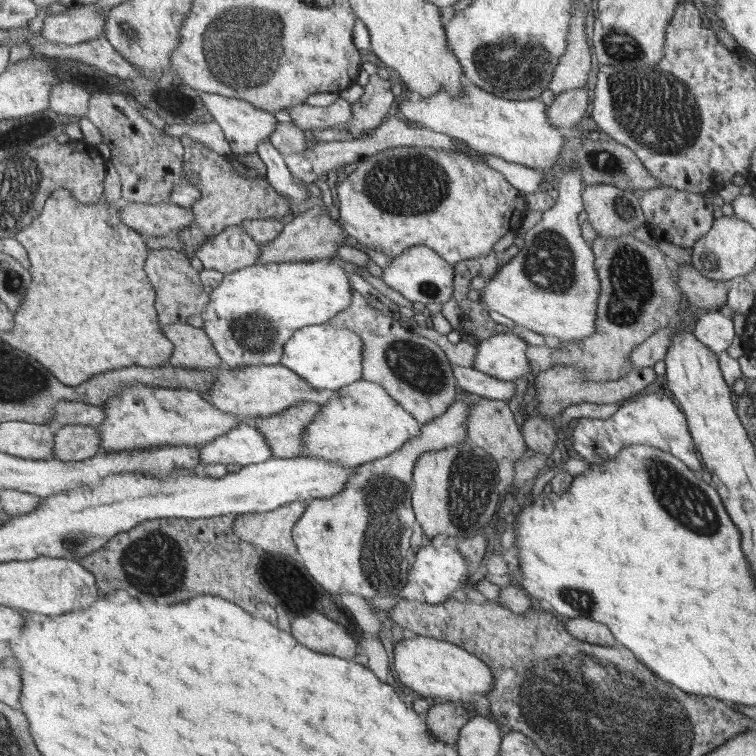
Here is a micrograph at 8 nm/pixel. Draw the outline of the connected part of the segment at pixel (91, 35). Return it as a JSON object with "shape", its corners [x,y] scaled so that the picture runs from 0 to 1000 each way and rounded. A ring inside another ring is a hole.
{"shape":[[[122,7],[99,8],[58,25],[53,41],[58,53],[97,60],[139,48],[143,15],[128,15]]]}

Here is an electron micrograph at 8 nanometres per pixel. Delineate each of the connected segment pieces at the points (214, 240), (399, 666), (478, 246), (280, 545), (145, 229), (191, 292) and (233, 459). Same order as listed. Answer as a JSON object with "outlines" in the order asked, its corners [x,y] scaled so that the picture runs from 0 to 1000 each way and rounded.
{"outlines":[[[[303,299],[286,312],[267,319],[259,332],[272,357],[287,357],[294,362],[333,352],[341,345],[347,323],[339,320],[323,300]]],[[[554,841],[526,847],[521,856],[519,889],[526,892],[528,902],[542,909],[561,923],[582,922],[586,929],[602,927],[620,934],[624,923],[638,923],[653,909],[655,894],[649,884],[631,866],[585,845]]],[[[553,193],[545,194],[524,194],[520,197],[511,197],[493,205],[485,206],[475,213],[475,218],[460,225],[455,234],[451,234],[447,242],[447,265],[444,270],[448,272],[448,292],[452,302],[459,307],[460,312],[471,315],[481,325],[508,333],[508,336],[526,339],[537,333],[545,324],[567,325],[571,331],[578,332],[585,341],[590,343],[598,352],[606,344],[622,344],[623,341],[635,341],[646,337],[653,323],[672,310],[675,304],[687,302],[688,286],[693,280],[693,259],[683,251],[683,247],[663,229],[663,226],[653,225],[652,221],[646,220],[640,214],[627,213],[620,205],[611,200],[591,200],[590,197],[571,197]]],[[[389,663],[351,679],[315,680],[308,690],[308,702],[321,716],[336,717],[352,733],[389,734],[393,718],[388,713],[388,698],[406,668],[403,663]]],[[[157,267],[160,288],[167,299],[194,313],[238,310],[247,299],[255,295],[255,278],[235,272],[229,267],[209,270],[188,270],[180,267]]],[[[229,329],[198,331],[190,354],[206,385],[205,409],[213,430],[246,427],[254,415],[266,415],[274,406],[276,389],[270,385],[262,357],[251,351],[251,343],[243,333]]],[[[317,561],[280,585],[265,589],[266,614],[339,615],[361,603],[351,575],[332,561]]]]}

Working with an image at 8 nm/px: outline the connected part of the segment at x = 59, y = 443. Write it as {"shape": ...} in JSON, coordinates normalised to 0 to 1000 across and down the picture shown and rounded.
{"shape":[[[85,562],[73,567],[74,583],[69,606],[85,611],[122,606],[134,593],[127,565],[119,562]]]}

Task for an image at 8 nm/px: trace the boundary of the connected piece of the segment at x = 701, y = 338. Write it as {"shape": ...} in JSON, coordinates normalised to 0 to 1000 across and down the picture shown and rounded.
{"shape":[[[952,410],[931,414],[921,426],[917,439],[923,452],[938,459],[948,470],[960,464],[974,444],[968,419],[955,417]]]}

